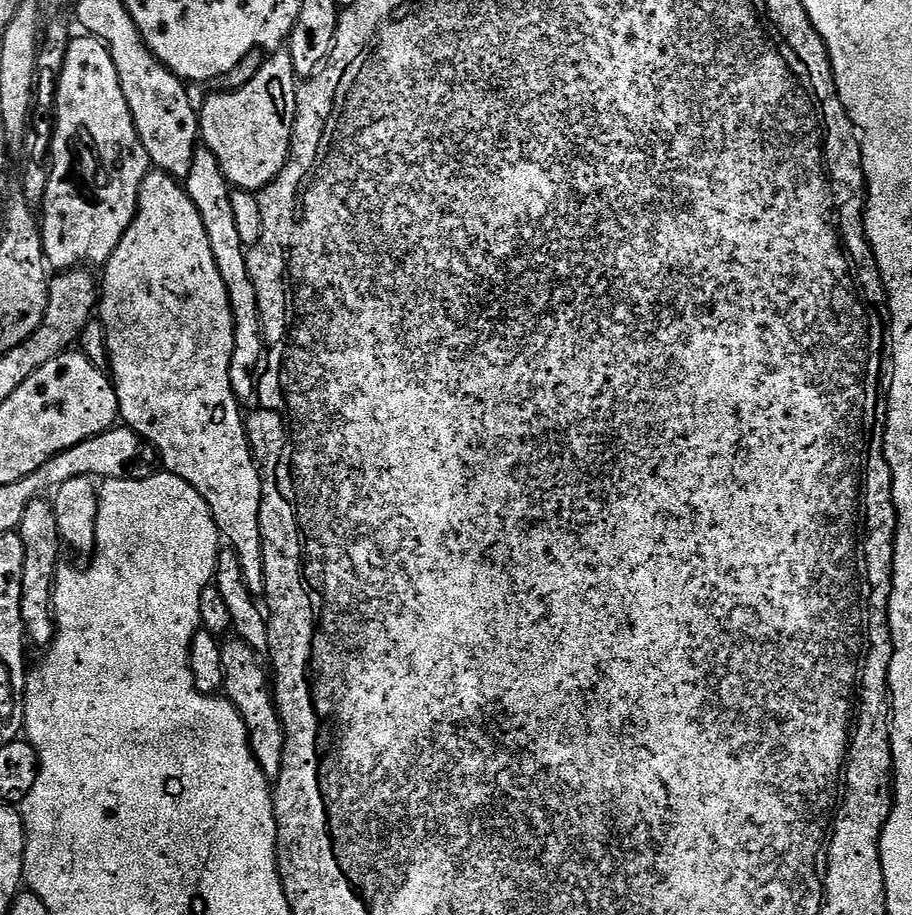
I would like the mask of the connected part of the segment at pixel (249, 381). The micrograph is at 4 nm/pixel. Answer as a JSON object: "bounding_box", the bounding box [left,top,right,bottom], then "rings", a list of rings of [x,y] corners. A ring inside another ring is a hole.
{"bounding_box":[186,151,266,398],"rings":[[[197,151],[196,161],[189,174],[186,187],[194,206],[202,214],[202,222],[206,226],[206,234],[210,238],[210,246],[214,250],[214,258],[218,262],[218,270],[228,287],[232,313],[236,319],[236,349],[232,355],[232,386],[237,397],[244,398],[254,388],[254,373],[261,367],[262,357],[266,352],[264,325],[260,322],[260,306],[256,297],[256,286],[248,268],[248,252],[238,234],[234,208],[231,205],[233,189],[224,171],[220,169],[218,158],[210,151]]]}

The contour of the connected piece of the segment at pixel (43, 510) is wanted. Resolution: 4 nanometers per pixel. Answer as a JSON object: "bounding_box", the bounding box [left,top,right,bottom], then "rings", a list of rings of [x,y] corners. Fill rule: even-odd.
{"bounding_box":[18,498,61,649],"rings":[[[48,498],[35,500],[26,510],[26,514],[20,523],[18,534],[24,540],[26,546],[26,570],[23,578],[22,614],[26,636],[40,647],[47,649],[58,635],[58,625],[54,619],[54,589],[58,584],[58,573],[61,571],[60,527],[53,501]]]}

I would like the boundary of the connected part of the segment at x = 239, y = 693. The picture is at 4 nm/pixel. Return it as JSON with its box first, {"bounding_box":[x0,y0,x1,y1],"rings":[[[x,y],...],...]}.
{"bounding_box":[220,638,284,778],"rings":[[[233,638],[224,640],[220,645],[222,666],[224,667],[224,687],[227,699],[240,712],[248,727],[250,744],[256,755],[256,761],[270,778],[280,775],[284,766],[284,723],[280,721],[280,709],[276,706],[274,680],[264,669],[261,653],[252,648],[245,640]]]}

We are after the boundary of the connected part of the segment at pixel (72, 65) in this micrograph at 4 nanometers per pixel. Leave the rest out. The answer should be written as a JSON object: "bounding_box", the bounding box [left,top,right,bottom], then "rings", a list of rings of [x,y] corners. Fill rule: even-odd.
{"bounding_box":[42,34,150,270],"rings":[[[80,34],[77,40],[69,39],[66,47],[54,109],[53,169],[50,170],[42,205],[44,253],[49,265],[56,270],[107,265],[136,217],[136,209],[140,206],[140,187],[150,171],[148,152],[140,141],[108,45],[97,36]]]}

